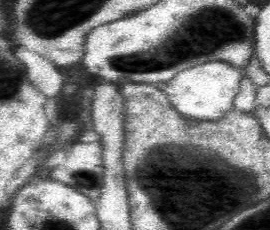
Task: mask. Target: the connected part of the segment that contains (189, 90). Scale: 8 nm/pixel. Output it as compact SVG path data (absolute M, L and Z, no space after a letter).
M205 62L203 65L179 72L165 83L163 92L168 96L170 104L182 115L191 116L191 120L216 121L234 109L234 98L239 92L239 83L243 77L244 70L228 62Z

